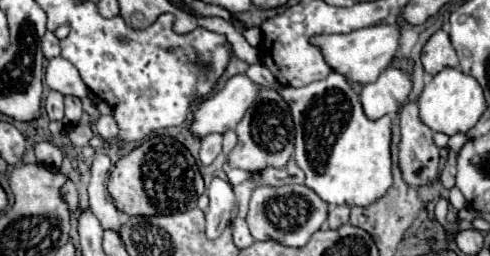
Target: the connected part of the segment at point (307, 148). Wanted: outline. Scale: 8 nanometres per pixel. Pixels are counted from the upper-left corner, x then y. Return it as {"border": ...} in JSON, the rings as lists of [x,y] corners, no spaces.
{"border":[[[331,73],[327,75],[325,79],[321,81],[313,81],[305,87],[281,87],[281,85],[275,85],[277,91],[281,91],[281,97],[289,103],[291,107],[291,115],[293,115],[293,123],[295,123],[295,159],[297,159],[297,167],[301,167],[301,171],[305,171],[305,185],[309,189],[313,189],[323,201],[327,201],[329,205],[359,205],[359,207],[365,207],[373,201],[377,201],[389,187],[391,187],[391,119],[389,117],[381,117],[377,121],[371,121],[365,117],[363,113],[363,107],[361,107],[361,101],[359,101],[359,95],[355,93],[353,89],[353,83],[341,75],[341,73]]]}

